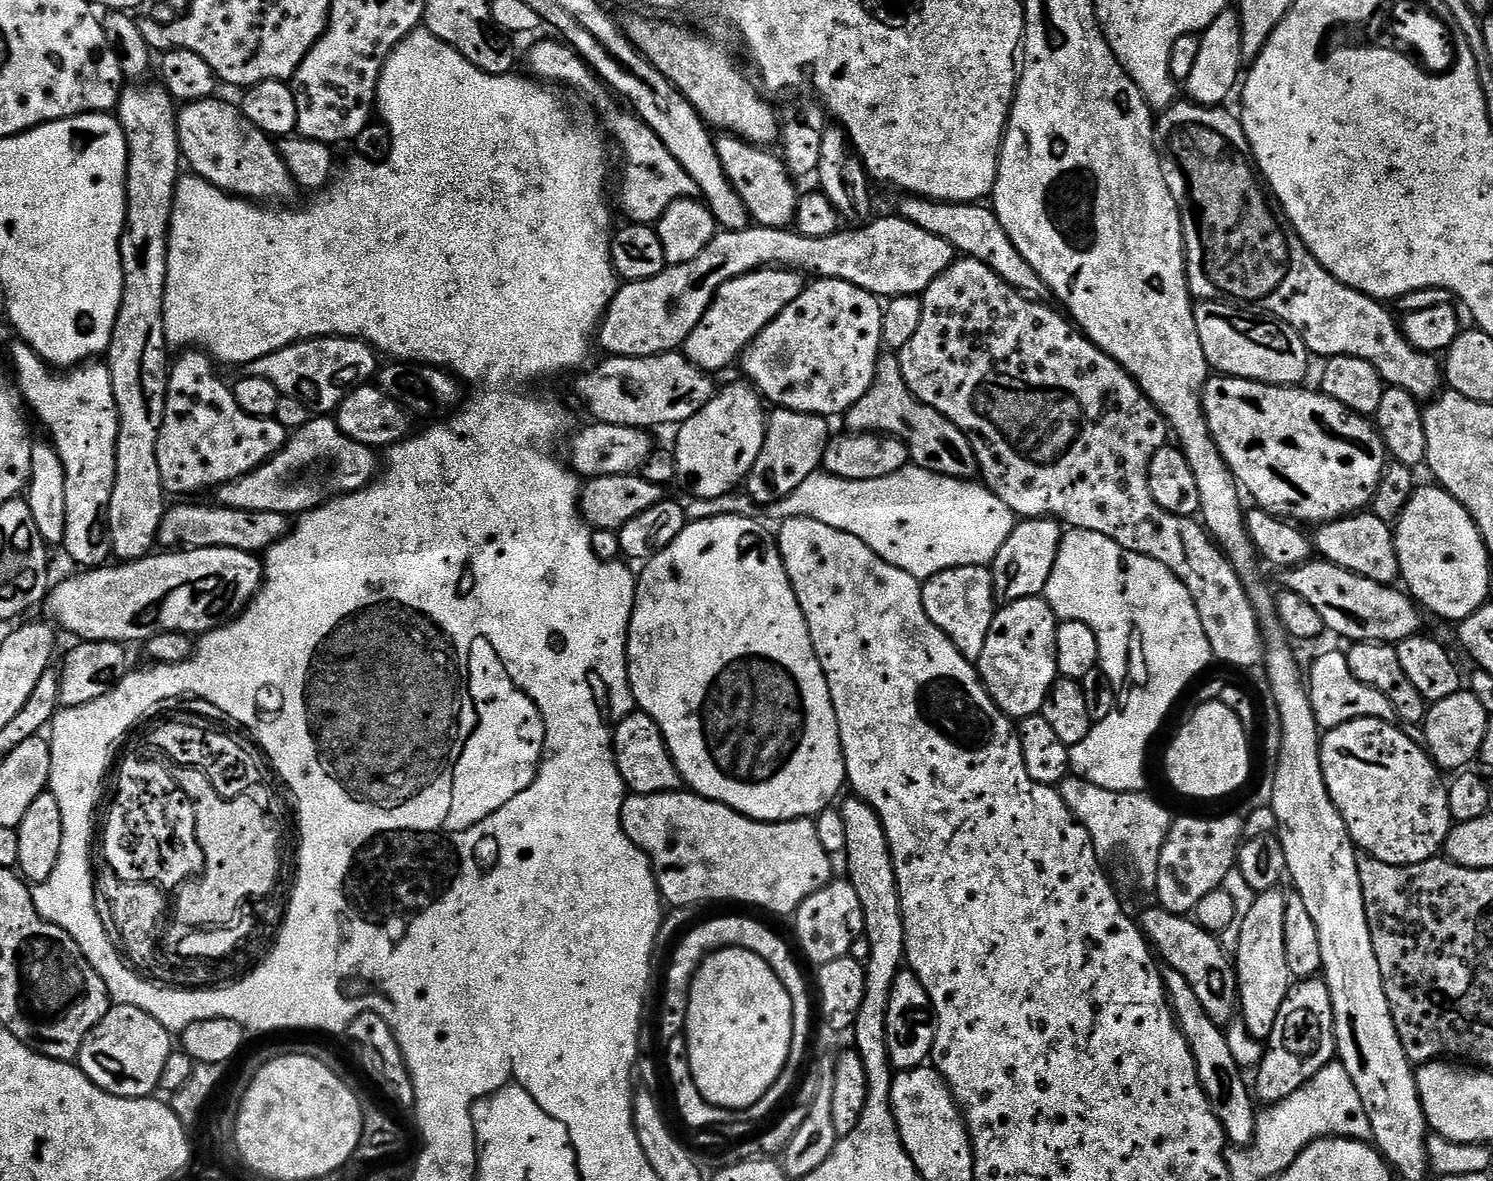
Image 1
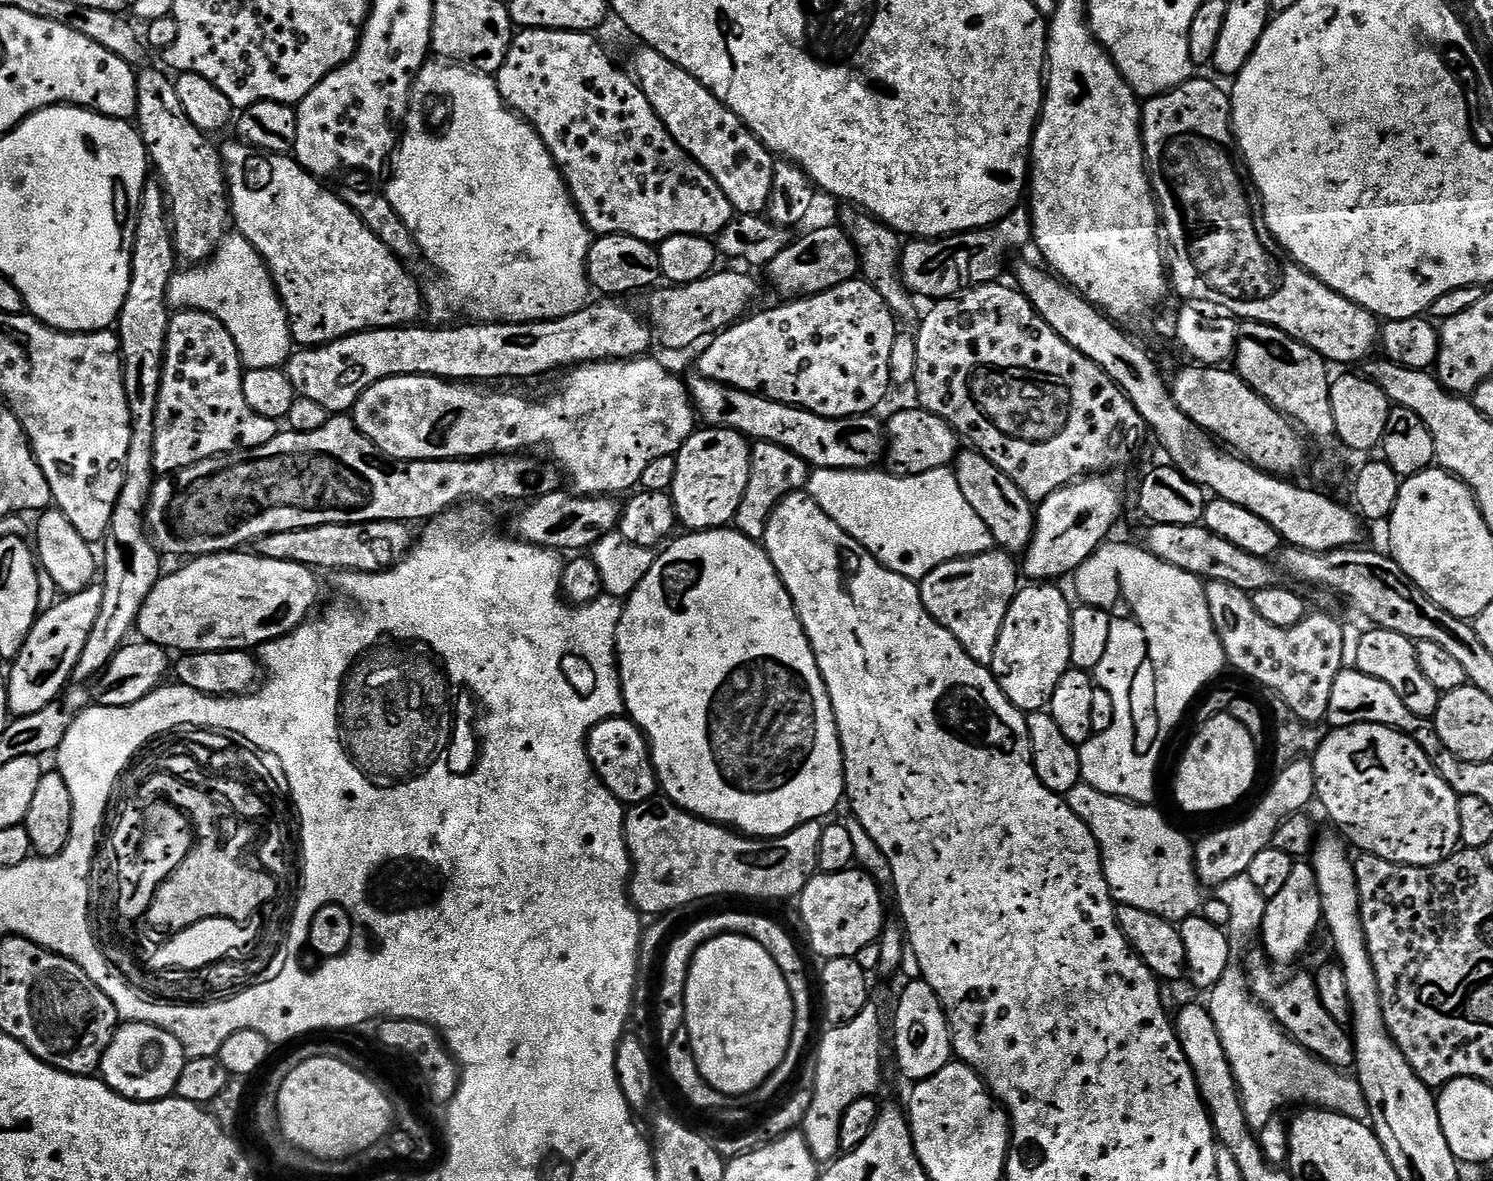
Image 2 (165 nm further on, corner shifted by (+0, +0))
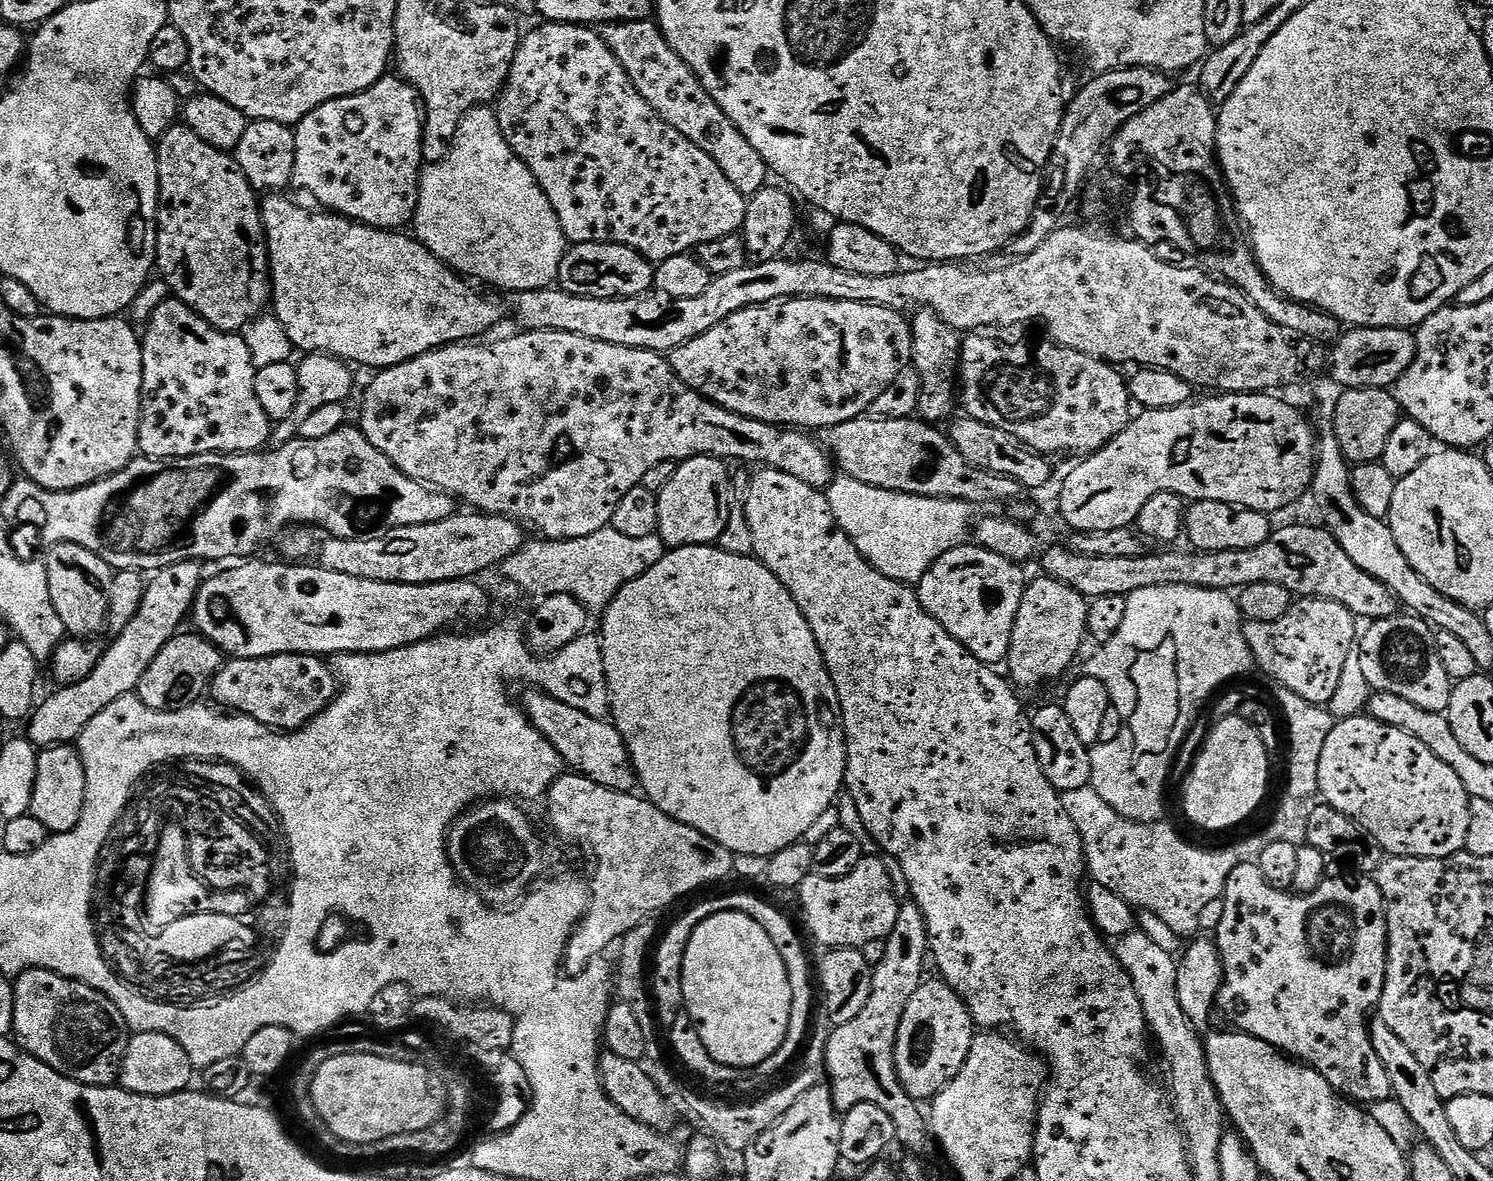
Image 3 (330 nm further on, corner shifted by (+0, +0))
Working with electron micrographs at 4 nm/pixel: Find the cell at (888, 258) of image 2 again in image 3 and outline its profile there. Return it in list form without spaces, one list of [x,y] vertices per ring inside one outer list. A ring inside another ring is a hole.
[[[916,308],[910,316],[912,325],[912,362],[920,379],[919,419],[933,425],[947,421],[958,408],[958,365],[960,363],[961,333],[951,328],[934,310]]]

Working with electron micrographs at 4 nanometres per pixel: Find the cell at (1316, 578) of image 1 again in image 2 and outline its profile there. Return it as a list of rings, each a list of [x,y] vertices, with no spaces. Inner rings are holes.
[[[1203,523],[1186,526],[1152,524],[1149,529],[1142,544],[1150,554],[1154,554],[1154,558],[1170,566],[1178,566],[1178,570],[1186,570],[1186,574],[1199,576],[1205,582],[1210,580],[1226,582],[1230,586],[1238,586],[1238,590],[1249,594],[1275,588],[1281,583],[1281,573],[1271,559],[1246,554],[1242,546],[1234,546],[1234,542],[1226,542],[1226,538],[1218,538],[1218,534],[1205,528]]]

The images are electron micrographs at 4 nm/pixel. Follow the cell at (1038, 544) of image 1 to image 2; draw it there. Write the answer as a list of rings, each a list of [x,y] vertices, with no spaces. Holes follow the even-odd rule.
[[[1104,474],[1081,478],[1039,501],[1036,528],[1022,553],[1022,572],[1029,581],[1056,582],[1059,576],[1071,577],[1109,539],[1108,531],[1120,516],[1120,492],[1108,479]]]

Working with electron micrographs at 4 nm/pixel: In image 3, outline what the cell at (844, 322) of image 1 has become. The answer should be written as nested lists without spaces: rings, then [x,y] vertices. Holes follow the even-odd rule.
[[[817,299],[777,300],[775,304],[759,304],[750,306],[746,310],[738,310],[738,314],[730,314],[730,318],[726,318],[726,322],[718,322],[718,326],[714,326],[714,330],[706,330],[706,334],[678,346],[670,354],[672,373],[699,396],[705,396],[707,400],[713,400],[718,406],[739,416],[754,418],[758,422],[787,426],[792,430],[823,430],[865,415],[868,407],[874,402],[874,398],[878,398],[878,394],[882,394],[882,390],[886,390],[886,386],[890,386],[890,382],[894,382],[894,378],[898,378],[898,374],[902,374],[902,370],[909,367],[911,362],[912,325],[901,313],[896,312],[893,308],[883,308],[862,302]]]

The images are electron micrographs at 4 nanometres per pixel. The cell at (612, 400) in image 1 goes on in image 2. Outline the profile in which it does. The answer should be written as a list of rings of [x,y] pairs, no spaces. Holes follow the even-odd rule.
[[[693,374],[686,380],[686,387],[699,419],[709,428],[729,428],[738,434],[747,436],[749,441],[774,442],[774,446],[782,446],[798,458],[802,458],[813,469],[829,468],[830,470],[846,470],[847,472],[863,472],[872,470],[881,463],[886,452],[886,428],[875,419],[875,415],[847,416],[846,418],[826,418],[814,414],[805,408],[795,408],[782,402],[774,402],[765,396],[750,394],[746,390],[731,388],[725,384],[719,384],[713,380],[707,380],[704,376]]]

